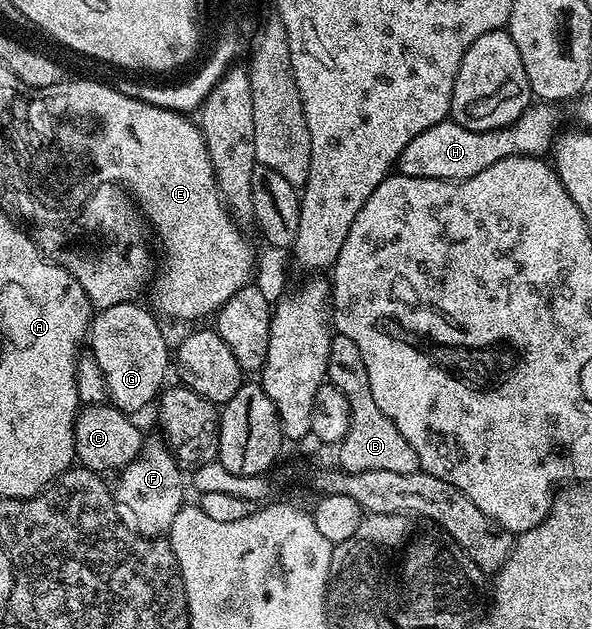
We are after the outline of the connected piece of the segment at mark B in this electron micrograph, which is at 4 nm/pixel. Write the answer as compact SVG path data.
M337 335L330 338L328 351L328 367L326 368L326 381L341 391L344 399L348 399L350 408L350 422L348 435L337 446L337 464L348 473L360 471L397 471L399 475L419 472L418 456L412 451L412 443L396 431L396 423L380 411L376 399L372 399L372 386L368 384L368 371L364 367L364 359L356 348L352 339Z

